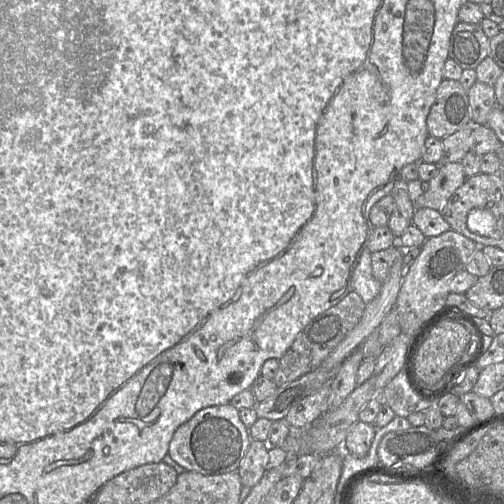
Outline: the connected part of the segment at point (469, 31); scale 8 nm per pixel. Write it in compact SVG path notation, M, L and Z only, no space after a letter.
M458 22L452 32L449 58L463 70L476 69L490 54L490 38L480 24Z

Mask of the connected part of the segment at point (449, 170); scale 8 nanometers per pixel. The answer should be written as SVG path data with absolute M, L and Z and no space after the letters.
M461 162L439 165L437 175L428 181L429 189L414 201L415 207L431 208L440 212L467 178Z

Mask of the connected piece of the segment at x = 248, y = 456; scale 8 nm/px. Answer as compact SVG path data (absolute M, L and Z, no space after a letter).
M252 440L250 446L240 462L238 473L242 486L254 487L266 472L269 444Z

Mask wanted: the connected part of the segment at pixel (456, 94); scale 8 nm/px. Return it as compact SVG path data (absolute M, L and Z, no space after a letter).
M442 80L426 123L429 135L439 139L472 124L468 95L459 80Z

